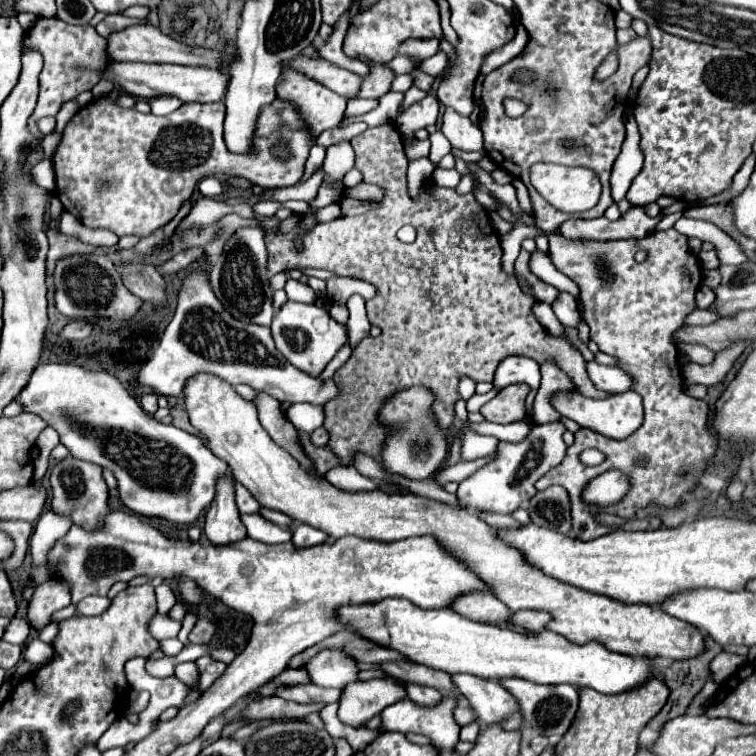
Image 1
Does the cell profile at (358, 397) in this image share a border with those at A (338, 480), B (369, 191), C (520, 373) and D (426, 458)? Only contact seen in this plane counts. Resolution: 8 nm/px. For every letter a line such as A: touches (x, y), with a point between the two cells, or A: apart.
A: touches (345, 466)
B: touches (378, 186)
C: touches (510, 355)
D: touches (389, 400)

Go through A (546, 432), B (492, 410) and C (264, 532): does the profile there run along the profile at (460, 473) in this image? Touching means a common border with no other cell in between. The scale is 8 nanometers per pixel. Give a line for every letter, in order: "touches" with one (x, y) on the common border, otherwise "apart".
A: touches (478, 469)
B: apart
C: apart

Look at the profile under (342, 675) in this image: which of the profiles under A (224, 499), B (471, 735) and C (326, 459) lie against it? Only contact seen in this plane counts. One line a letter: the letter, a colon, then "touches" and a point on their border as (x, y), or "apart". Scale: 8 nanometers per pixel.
A: apart
B: apart
C: apart

